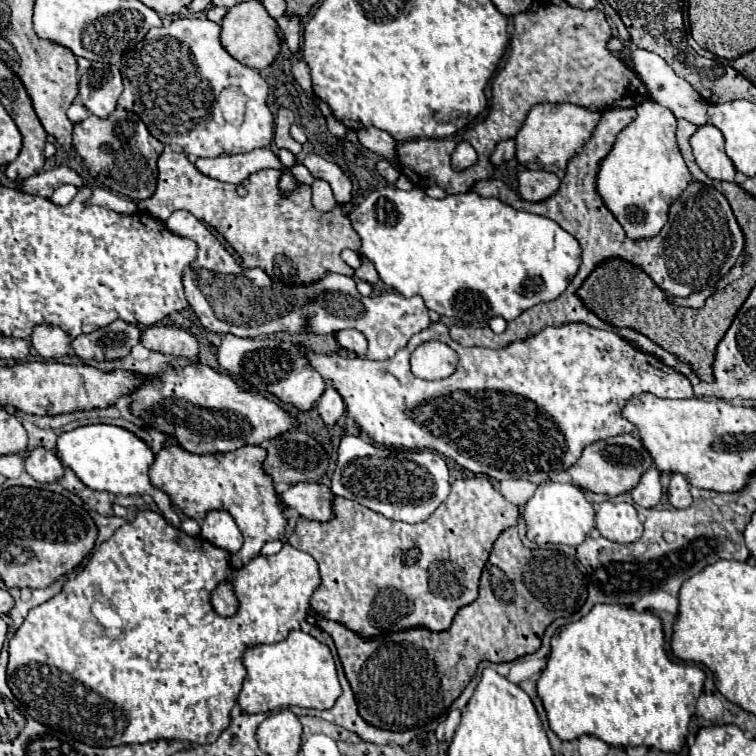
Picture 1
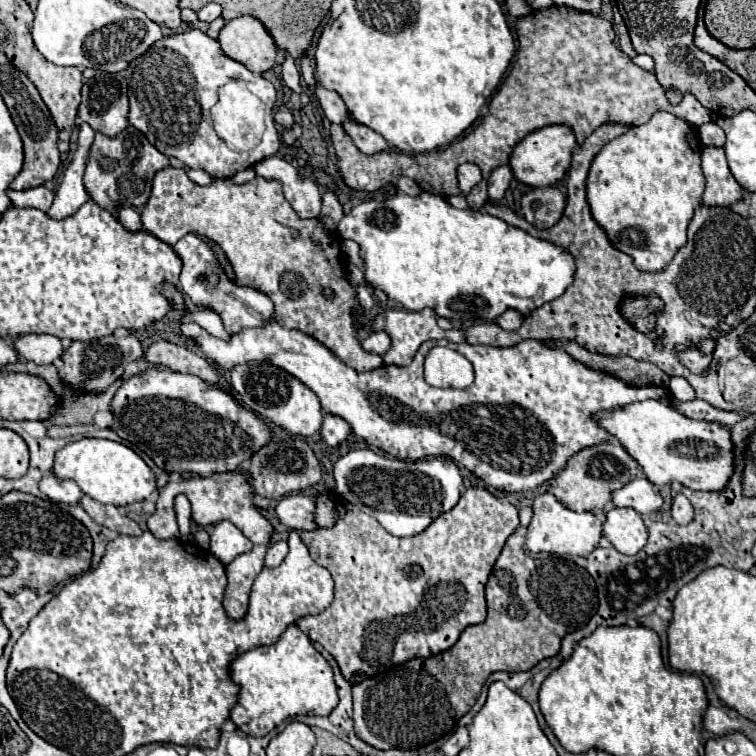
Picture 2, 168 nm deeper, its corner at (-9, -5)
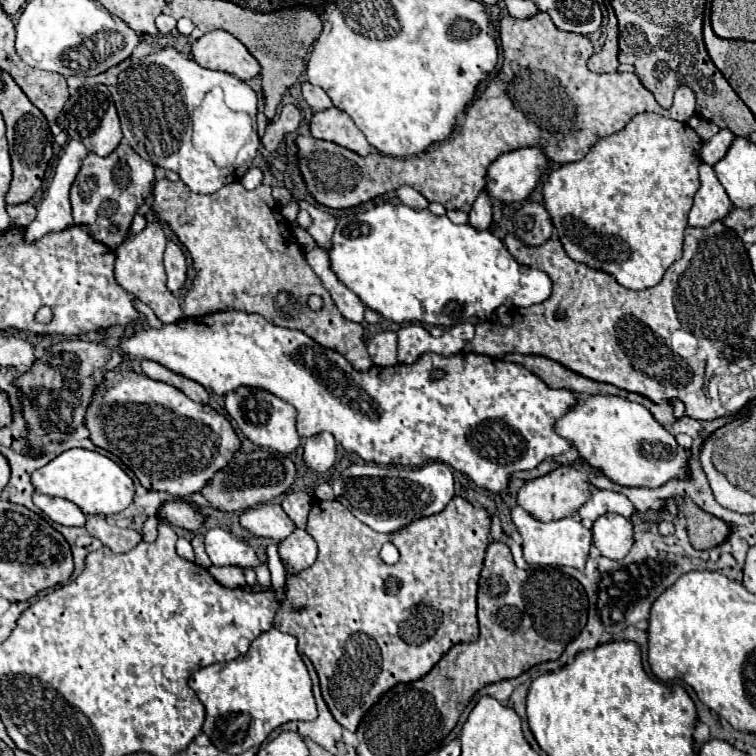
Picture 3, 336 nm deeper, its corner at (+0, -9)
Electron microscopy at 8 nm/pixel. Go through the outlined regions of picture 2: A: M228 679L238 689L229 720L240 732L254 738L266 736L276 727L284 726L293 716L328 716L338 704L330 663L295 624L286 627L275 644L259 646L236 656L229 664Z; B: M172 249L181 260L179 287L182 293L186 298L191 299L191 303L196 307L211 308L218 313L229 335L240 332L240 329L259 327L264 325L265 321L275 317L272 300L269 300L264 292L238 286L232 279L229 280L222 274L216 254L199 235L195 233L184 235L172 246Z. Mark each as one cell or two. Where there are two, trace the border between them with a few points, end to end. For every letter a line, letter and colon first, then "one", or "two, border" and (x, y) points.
A: one
B: one

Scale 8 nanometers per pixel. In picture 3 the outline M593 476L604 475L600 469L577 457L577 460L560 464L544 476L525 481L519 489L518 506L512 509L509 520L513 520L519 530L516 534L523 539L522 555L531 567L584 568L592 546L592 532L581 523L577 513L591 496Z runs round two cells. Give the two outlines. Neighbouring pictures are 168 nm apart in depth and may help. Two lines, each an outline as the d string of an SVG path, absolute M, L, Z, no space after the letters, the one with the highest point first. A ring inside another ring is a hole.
M577 457L573 462L560 464L544 476L525 481L517 494L518 505L531 512L541 522L551 522L566 516L577 515L579 508L589 500L593 489L591 478L604 476L600 469L584 463L584 459Z
M515 506L512 509L509 520L517 526L517 535L523 539L522 555L531 567L573 567L583 569L589 556L589 548L592 546L592 532L585 528L577 515L566 516L551 522L541 522L531 512Z

